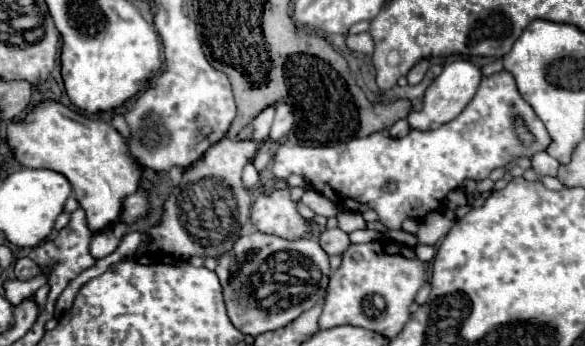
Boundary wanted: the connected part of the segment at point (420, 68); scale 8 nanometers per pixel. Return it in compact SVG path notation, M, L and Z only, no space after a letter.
M421 60L421 62L417 62L413 68L411 68L411 72L407 74L407 80L409 80L409 84L413 86L413 84L419 84L421 80L423 80L423 76L425 76L425 72L429 70L429 62L427 60Z

